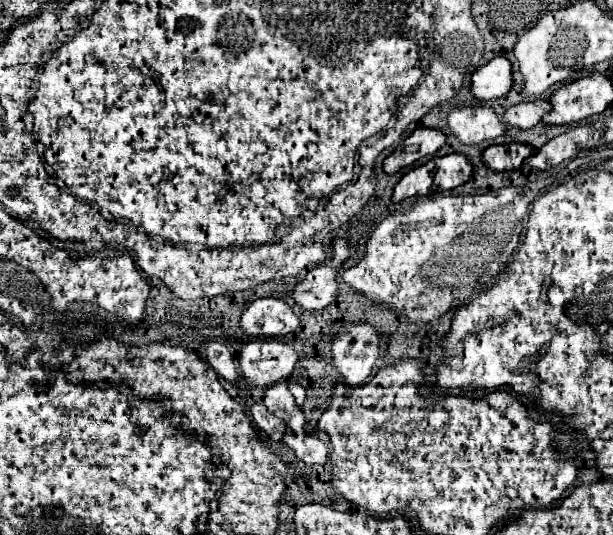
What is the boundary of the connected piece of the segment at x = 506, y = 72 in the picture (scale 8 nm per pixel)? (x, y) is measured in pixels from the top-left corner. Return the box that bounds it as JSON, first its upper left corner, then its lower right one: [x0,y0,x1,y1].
[472,57,512,101]

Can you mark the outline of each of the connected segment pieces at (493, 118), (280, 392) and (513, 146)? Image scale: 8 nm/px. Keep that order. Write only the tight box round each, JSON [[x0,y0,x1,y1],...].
[[448,105,506,145],[262,382,295,413],[484,143,534,171]]

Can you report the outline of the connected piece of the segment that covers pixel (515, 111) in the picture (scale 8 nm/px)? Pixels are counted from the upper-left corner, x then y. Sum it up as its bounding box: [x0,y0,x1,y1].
[502,99,552,129]

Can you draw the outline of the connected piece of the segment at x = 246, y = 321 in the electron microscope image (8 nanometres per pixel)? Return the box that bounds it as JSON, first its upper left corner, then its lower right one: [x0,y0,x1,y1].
[240,299,300,337]

